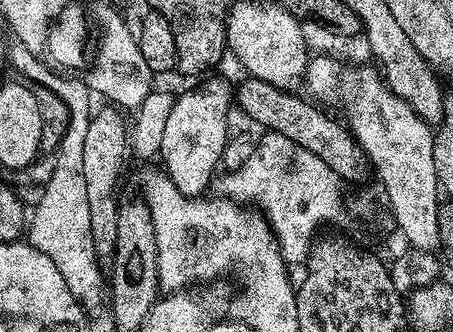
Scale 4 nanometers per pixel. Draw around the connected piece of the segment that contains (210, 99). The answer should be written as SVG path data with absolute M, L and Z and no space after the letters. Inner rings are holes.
M221 77L204 78L203 83L175 97L173 110L169 111L168 122L165 123L162 151L160 153L164 172L173 179L174 186L187 197L202 196L213 177L213 171L220 166L222 153L229 138L229 109L233 107L233 87Z

